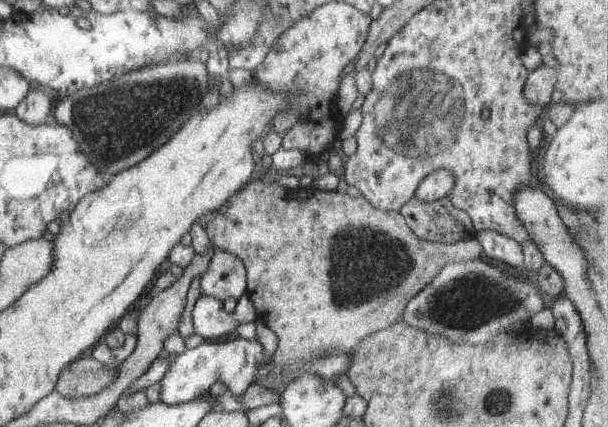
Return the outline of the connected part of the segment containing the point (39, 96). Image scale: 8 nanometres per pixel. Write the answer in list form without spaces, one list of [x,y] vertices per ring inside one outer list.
[[[40,85],[40,88],[30,88],[28,95],[16,108],[16,115],[27,122],[27,125],[41,125],[48,121],[57,100],[51,94],[51,87]]]

